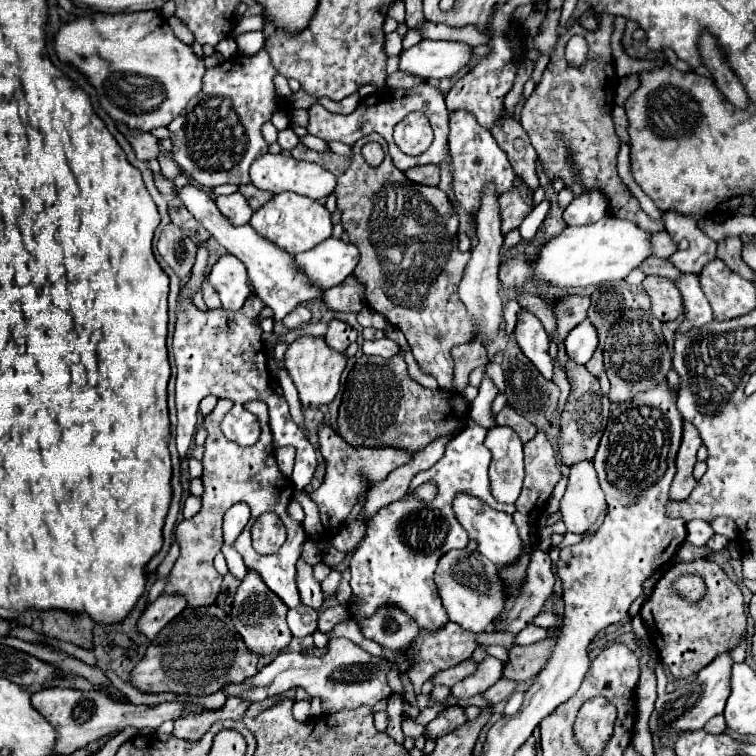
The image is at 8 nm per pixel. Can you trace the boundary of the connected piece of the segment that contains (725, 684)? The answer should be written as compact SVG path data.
M730 652L720 654L708 666L700 670L694 680L688 680L682 688L668 694L662 684L658 684L658 700L650 716L650 732L656 738L668 738L670 734L680 734L686 730L700 730L712 716L722 714L726 700L730 696L730 676L732 676Z

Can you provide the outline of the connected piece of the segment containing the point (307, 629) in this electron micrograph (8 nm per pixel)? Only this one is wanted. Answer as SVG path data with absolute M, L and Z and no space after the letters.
M304 604L288 610L288 626L290 626L292 636L296 636L296 638L304 638L304 636L314 634L318 630L316 620L318 620L318 612L314 608L304 606Z

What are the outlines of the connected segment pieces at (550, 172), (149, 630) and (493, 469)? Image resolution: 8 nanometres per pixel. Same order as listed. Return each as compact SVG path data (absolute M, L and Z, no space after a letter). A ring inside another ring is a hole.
M602 14L600 28L596 32L584 30L578 22L574 22L556 42L556 48L550 56L548 68L542 74L532 96L526 100L520 124L528 132L532 146L536 148L544 172L550 180L562 180L566 188L578 196L588 188L600 188L609 201L609 212L614 216L628 218L640 228L648 232L664 230L662 220L652 220L638 204L638 200L630 194L616 170L616 156L620 152L620 140L614 132L612 108L614 108L614 92L616 92L616 68L612 58L610 36L614 30L614 16ZM572 36L582 36L588 42L588 58L582 66L568 64L564 50L566 42Z
M160 594L142 614L138 622L138 630L146 634L150 640L186 608L186 598L182 594Z
M504 426L488 430L486 448L492 452L490 464L490 492L498 502L514 504L522 490L524 464L522 464L522 444L516 432Z

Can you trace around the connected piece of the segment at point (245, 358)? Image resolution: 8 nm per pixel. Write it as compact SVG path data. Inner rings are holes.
M178 296L176 306L176 330L172 352L178 366L178 428L176 428L176 446L180 458L186 458L188 448L194 438L194 418L198 414L198 404L202 398L216 396L228 398L234 402L264 400L270 410L270 430L274 436L276 448L294 446L296 448L296 466L292 472L292 482L298 490L304 490L316 470L316 452L306 440L302 430L290 418L284 392L276 378L268 374L268 354L262 342L262 328L256 322L264 302L258 296L252 296L242 310L228 312L224 308L200 310L194 306L192 298Z

